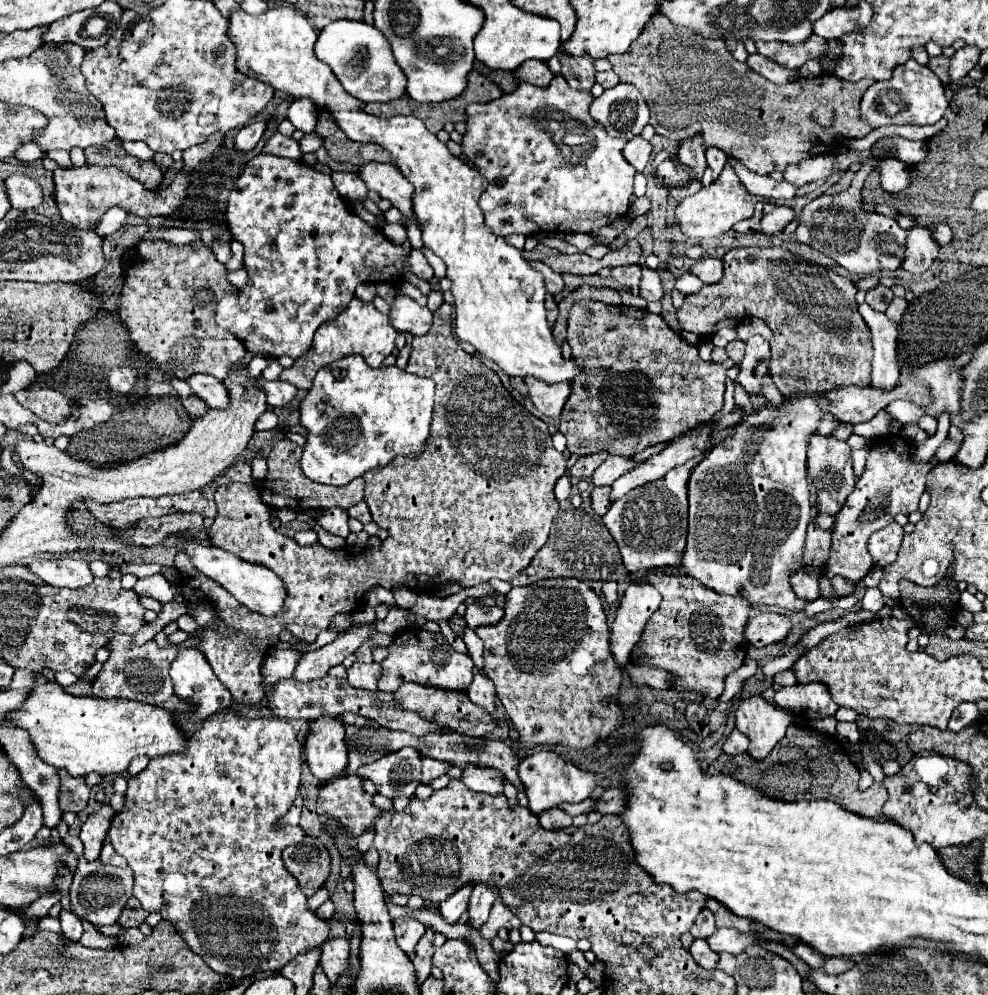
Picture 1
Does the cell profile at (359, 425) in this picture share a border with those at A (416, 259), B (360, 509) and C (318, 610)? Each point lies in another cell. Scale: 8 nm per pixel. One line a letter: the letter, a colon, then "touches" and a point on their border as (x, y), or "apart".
A: apart
B: apart
C: touches (429, 425)

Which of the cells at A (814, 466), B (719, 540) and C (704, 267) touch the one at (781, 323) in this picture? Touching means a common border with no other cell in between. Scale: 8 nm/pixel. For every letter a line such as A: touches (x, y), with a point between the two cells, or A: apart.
A: apart
B: touches (796, 392)
C: touches (722, 274)

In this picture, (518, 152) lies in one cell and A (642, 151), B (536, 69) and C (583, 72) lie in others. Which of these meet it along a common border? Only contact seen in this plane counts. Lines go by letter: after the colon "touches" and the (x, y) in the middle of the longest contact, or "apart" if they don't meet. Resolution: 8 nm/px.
A: touches (627, 159)
B: touches (538, 85)
C: touches (573, 87)

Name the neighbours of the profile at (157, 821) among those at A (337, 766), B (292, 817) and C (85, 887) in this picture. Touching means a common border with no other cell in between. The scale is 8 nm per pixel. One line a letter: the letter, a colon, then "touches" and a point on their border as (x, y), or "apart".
A: touches (302, 753)
B: touches (286, 812)
C: touches (132, 877)

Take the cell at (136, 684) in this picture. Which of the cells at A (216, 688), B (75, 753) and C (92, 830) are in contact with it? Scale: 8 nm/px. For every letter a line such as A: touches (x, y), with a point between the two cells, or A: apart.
A: touches (169, 673)
B: touches (130, 699)
C: apart

